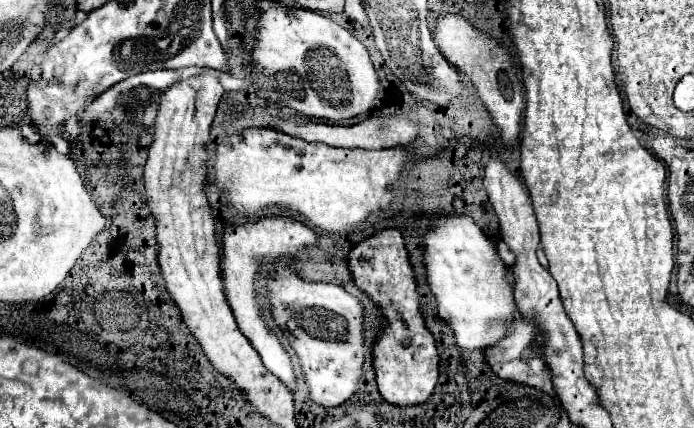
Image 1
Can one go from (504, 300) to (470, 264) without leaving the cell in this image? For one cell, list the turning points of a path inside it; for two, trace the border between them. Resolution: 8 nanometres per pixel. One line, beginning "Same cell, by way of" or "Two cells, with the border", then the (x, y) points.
Same cell, by way of (490, 278)

